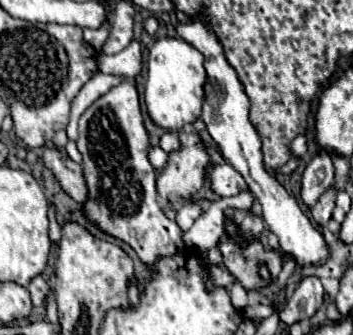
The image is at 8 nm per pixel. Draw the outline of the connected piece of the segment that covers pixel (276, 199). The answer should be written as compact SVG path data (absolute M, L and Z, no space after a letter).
M193 17L189 25L177 25L179 37L183 37L187 43L191 43L195 49L199 49L205 57L205 71L207 71L207 83L205 83L205 103L203 103L203 115L201 119L207 125L209 135L215 139L215 143L221 147L223 157L227 163L231 163L247 181L249 191L261 201L265 225L269 231L273 231L279 237L281 249L291 255L301 267L307 265L323 265L327 263L331 249L321 235L319 229L311 225L311 221L303 215L299 209L295 197L291 197L283 185L277 183L277 179L263 167L263 153L261 153L261 141L255 131L255 127L249 121L249 99L243 91L243 85L239 83L233 67L227 63L223 55L221 43L215 39L215 35L207 29L201 17Z

